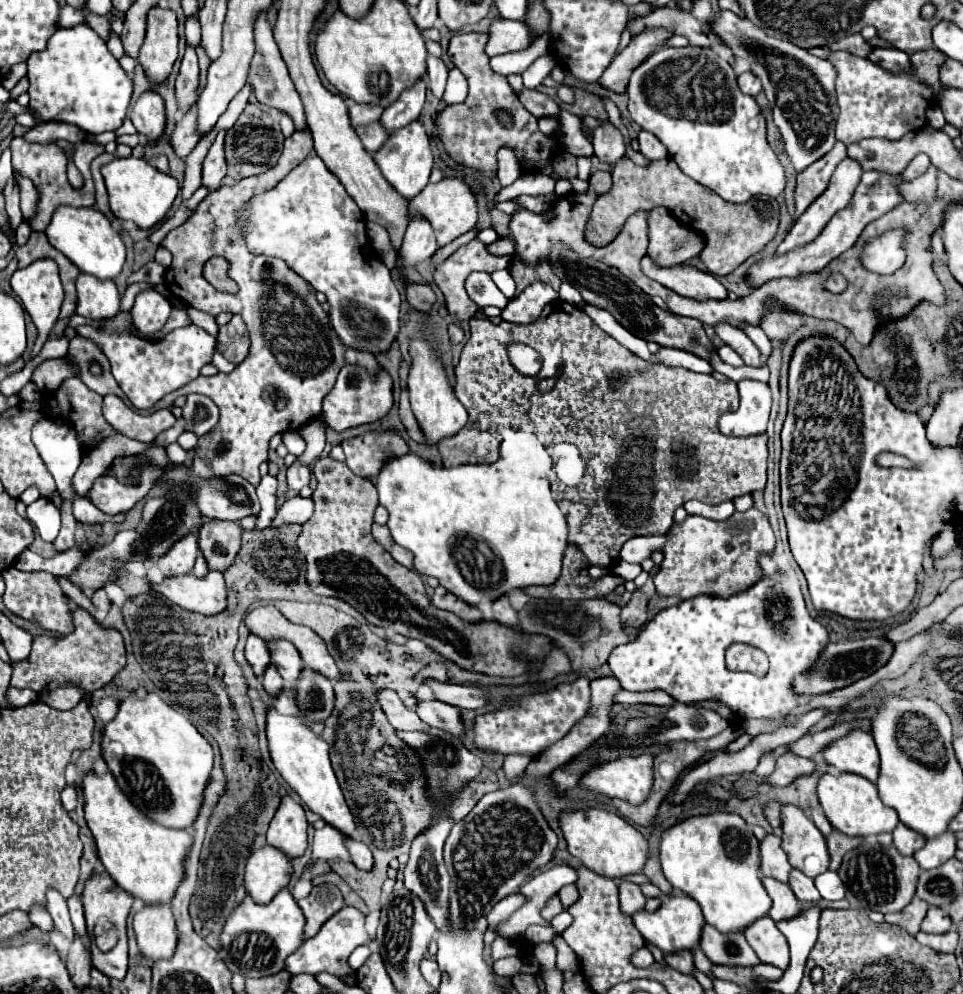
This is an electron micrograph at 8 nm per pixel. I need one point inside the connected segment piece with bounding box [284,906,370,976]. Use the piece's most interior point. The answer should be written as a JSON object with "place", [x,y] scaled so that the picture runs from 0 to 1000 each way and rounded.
{"place":[341,957]}

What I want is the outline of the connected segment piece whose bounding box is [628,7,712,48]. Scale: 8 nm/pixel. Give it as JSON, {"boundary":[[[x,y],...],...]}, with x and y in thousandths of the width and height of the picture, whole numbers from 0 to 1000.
{"boundary":[[[700,7],[685,8],[675,12],[673,16],[660,18],[652,22],[652,30],[656,34],[663,34],[671,28],[696,28],[702,34],[708,34],[717,40],[719,46],[727,46],[727,48],[739,48],[739,40],[733,36],[733,32],[729,30],[729,24],[717,14],[717,12],[708,12]]]}

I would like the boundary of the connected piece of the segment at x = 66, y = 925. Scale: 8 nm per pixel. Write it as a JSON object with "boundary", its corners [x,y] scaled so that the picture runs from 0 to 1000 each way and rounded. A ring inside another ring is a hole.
{"boundary":[[[50,895],[50,918],[56,926],[56,932],[75,948],[79,944],[75,928],[73,928],[73,920],[71,920],[71,911],[69,905],[58,897],[58,895]]]}

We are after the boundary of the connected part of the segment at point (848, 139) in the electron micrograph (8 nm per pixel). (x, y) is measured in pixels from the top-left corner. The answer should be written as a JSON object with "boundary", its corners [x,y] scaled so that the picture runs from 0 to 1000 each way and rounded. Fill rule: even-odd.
{"boundary":[[[881,52],[860,54],[860,62],[870,70],[868,95],[870,95],[870,121],[868,121],[868,141],[876,145],[893,143],[897,139],[920,139],[935,141],[943,133],[957,131],[962,123],[962,111],[970,105],[970,95],[941,78],[941,74],[920,74],[914,66],[906,64],[901,58],[891,58]]]}

